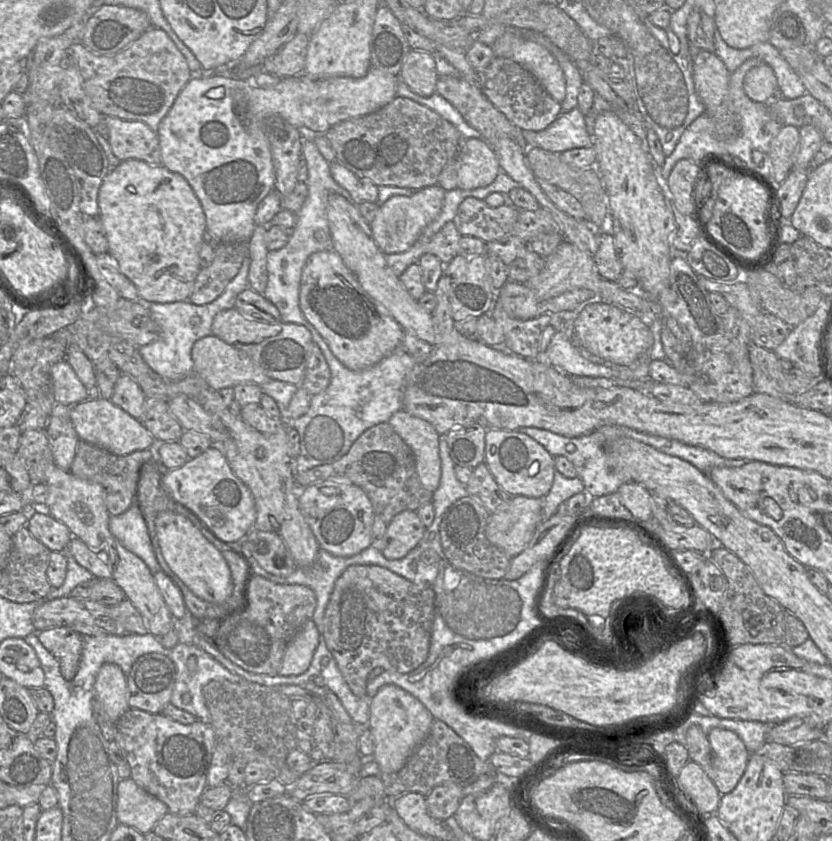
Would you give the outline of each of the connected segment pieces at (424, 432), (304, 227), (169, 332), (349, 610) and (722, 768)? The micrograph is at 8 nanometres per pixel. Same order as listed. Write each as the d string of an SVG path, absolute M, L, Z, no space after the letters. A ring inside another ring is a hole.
M403 409L395 412L387 423L411 448L415 457L416 471L423 487L434 492L441 478L439 433L429 422Z
M302 139L301 156L305 158L308 168L308 177L305 181L305 184L308 189L307 197L304 203L302 204L301 208L296 212L295 228L293 233L289 236L287 243L283 247L277 250L269 250L267 253L266 267L268 273L268 281L262 295L277 307L280 313L280 321L282 321L283 323L299 324L309 330L309 328L307 327L307 323L312 328L315 327L307 321L299 306L299 290L302 269L305 265L306 260L312 253L322 250L333 249L333 242L326 215L326 207L328 204L329 195L332 193L338 193L344 196L349 201L351 201L351 196L347 190L338 185L333 179L330 172L330 162L323 157L323 155L320 153L319 149L317 148L312 139Z
M247 256L237 275L229 282L224 292L214 301L205 305L195 305L190 301L178 301L173 303L152 302L148 308L152 318L160 327L159 338L149 344L139 346L138 351L147 365L161 377L176 381L185 378L193 372L191 350L194 343L211 333L214 317L220 311L233 308L237 296L248 288L248 271L250 258ZM198 316L201 322L198 326L191 323L193 317Z
M351 565L337 578L325 608L320 635L355 696L368 699L368 676L377 668L407 674L426 661L430 649L434 603L435 592L429 584L415 584L381 566Z
M714 728L707 738L712 751L711 780L720 794L724 795L736 787L751 753L732 731Z

